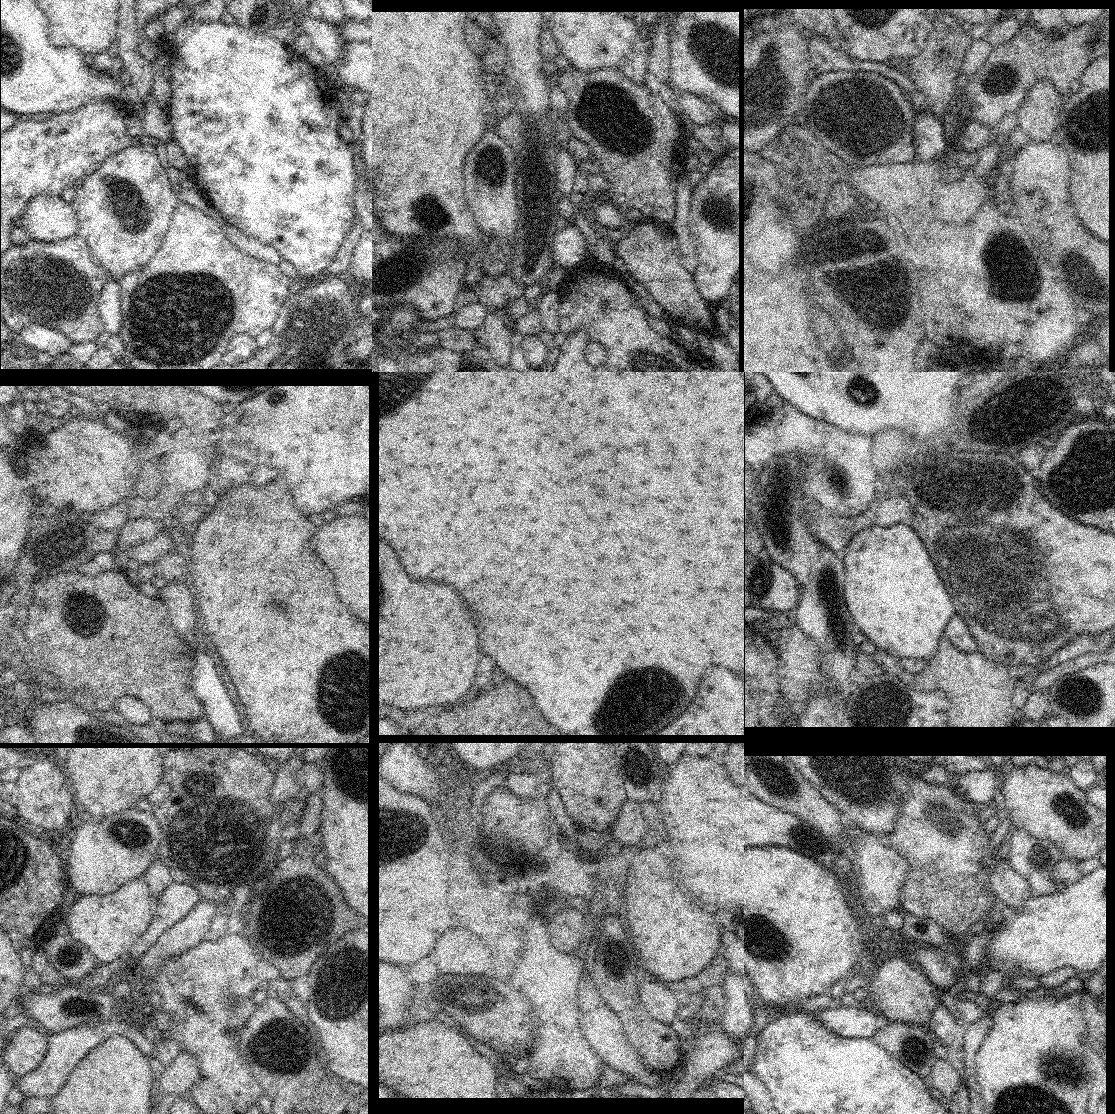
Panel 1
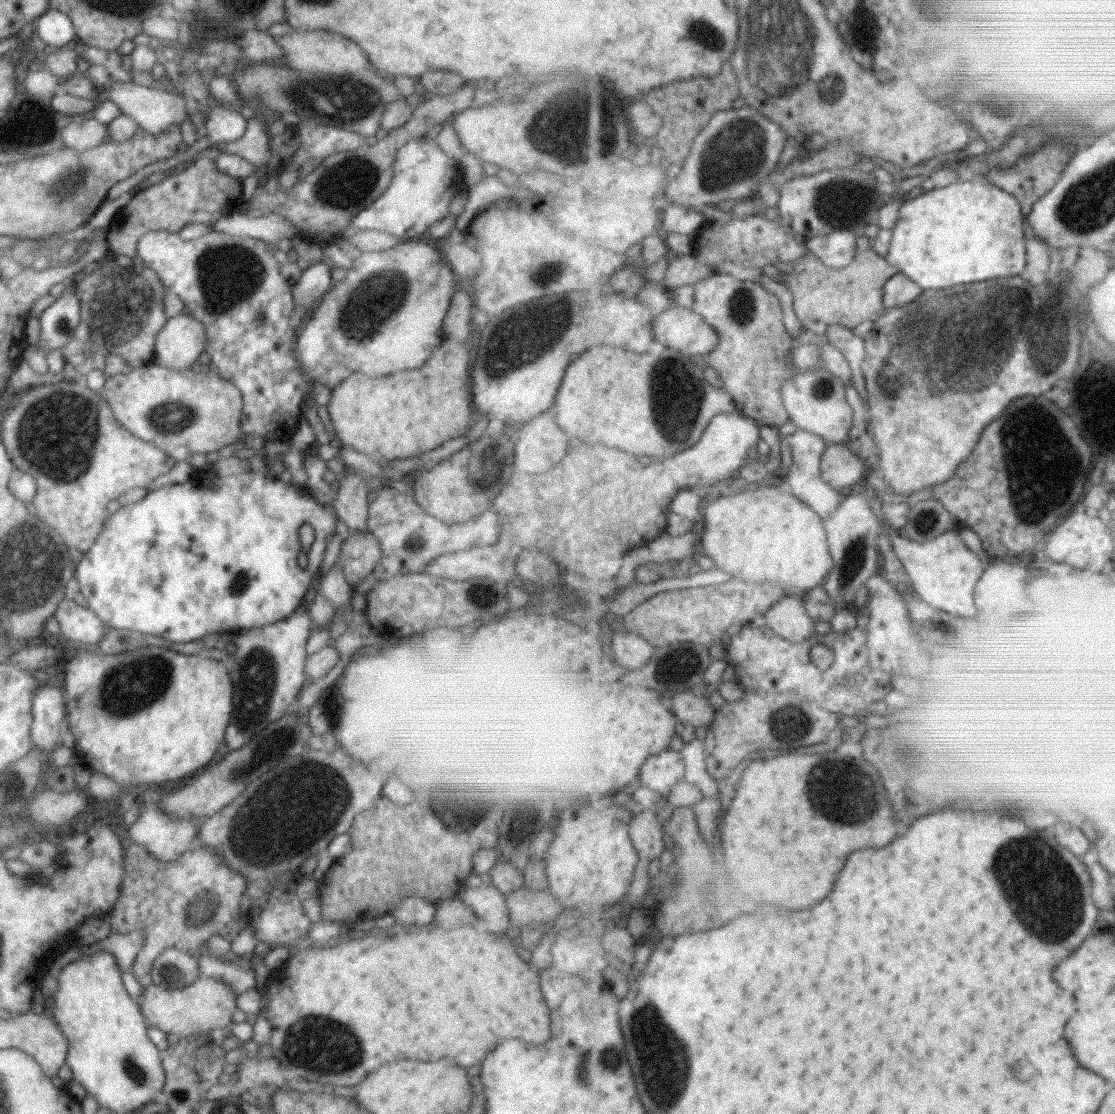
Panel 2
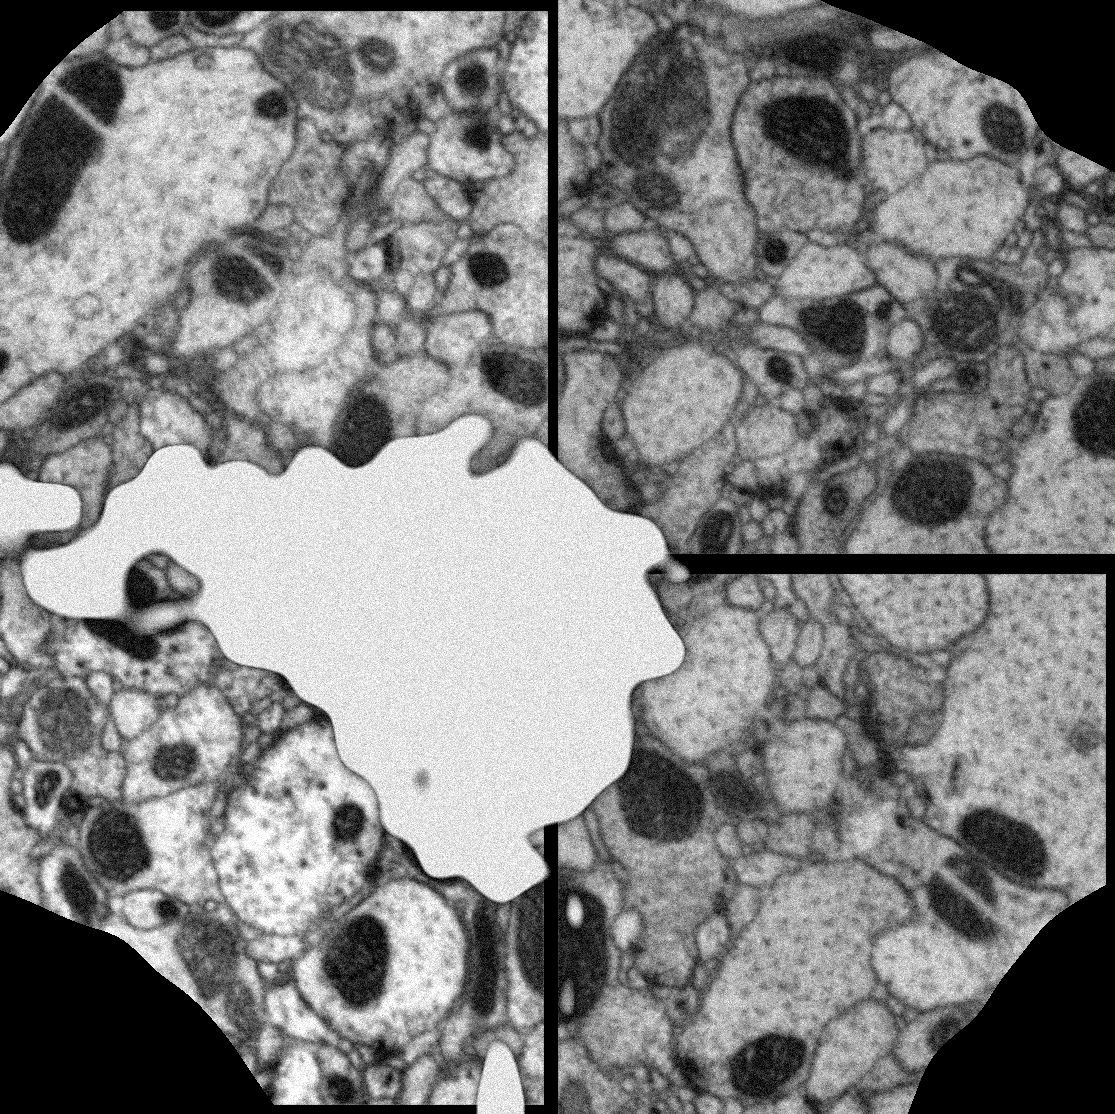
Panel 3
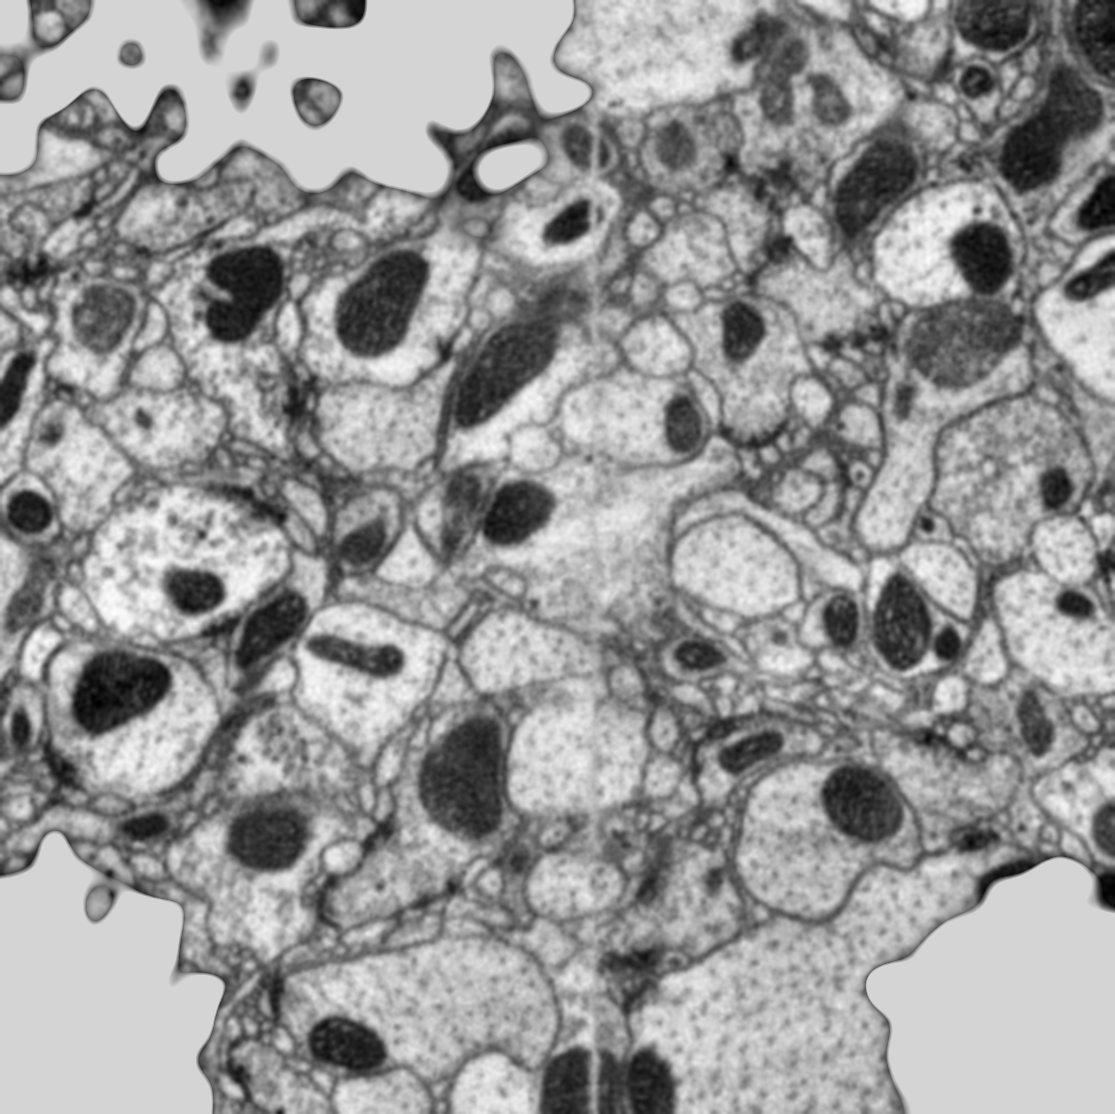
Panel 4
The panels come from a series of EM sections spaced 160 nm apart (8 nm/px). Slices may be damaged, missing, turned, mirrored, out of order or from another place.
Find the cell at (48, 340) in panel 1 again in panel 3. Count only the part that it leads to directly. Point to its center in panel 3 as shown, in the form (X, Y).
(46, 784)

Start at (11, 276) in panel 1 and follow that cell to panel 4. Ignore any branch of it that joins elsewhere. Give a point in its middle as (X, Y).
(95, 320)

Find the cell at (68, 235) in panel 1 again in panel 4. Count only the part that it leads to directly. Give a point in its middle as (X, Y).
(160, 369)

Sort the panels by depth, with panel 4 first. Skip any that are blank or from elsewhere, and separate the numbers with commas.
4, 3, 2, 1

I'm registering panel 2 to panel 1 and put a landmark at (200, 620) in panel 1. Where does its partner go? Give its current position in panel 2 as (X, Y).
(420, 924)

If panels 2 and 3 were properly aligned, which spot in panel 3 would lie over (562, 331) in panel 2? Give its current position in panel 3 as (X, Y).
(381, 415)

